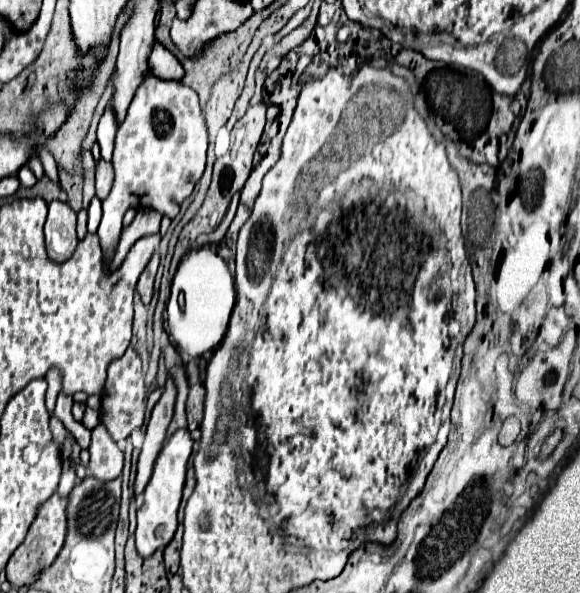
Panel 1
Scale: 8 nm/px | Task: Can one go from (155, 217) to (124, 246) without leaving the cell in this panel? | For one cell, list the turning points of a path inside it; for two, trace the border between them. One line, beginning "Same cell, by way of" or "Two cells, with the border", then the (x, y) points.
Same cell, by way of (145, 228), (124, 244)

